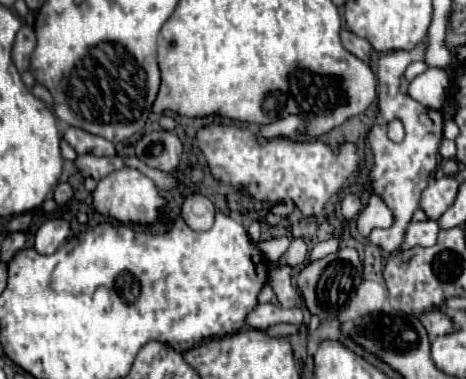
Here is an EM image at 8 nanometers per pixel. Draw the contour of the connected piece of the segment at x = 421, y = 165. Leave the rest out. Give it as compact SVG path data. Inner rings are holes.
M420 43L410 51L384 53L378 61L378 91L380 91L378 99L380 99L380 103L378 103L378 115L376 115L374 127L368 133L368 141L370 141L372 153L374 153L374 167L370 171L370 189L376 195L382 195L382 201L392 209L394 223L388 229L374 229L370 233L370 241L388 253L402 249L406 227L408 227L414 211L420 205L420 193L428 185L424 175L434 173L438 145L442 141L442 125L444 125L442 113L420 105L418 101L410 99L408 95L402 95L398 89L398 83L400 83L398 79L404 75L406 67L414 61L422 61L424 51L426 51L426 43ZM392 119L400 119L404 123L406 137L402 143L394 143L386 135L386 125Z

